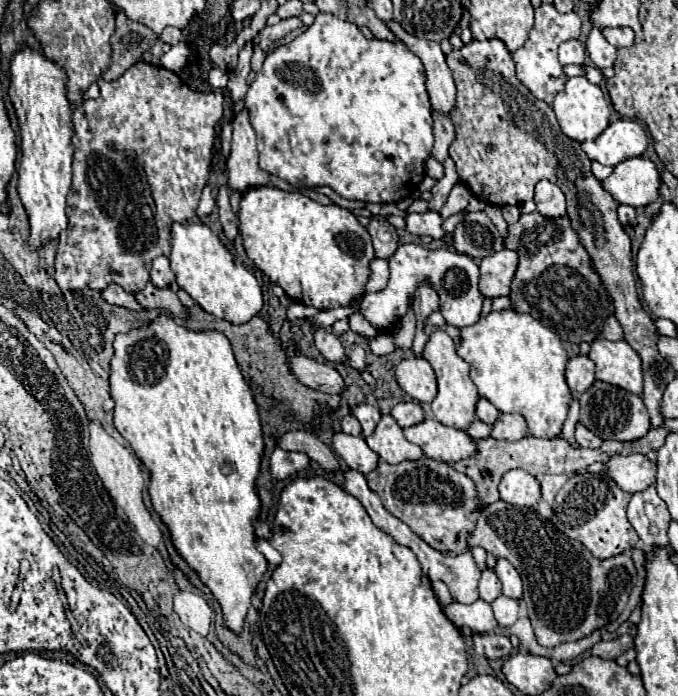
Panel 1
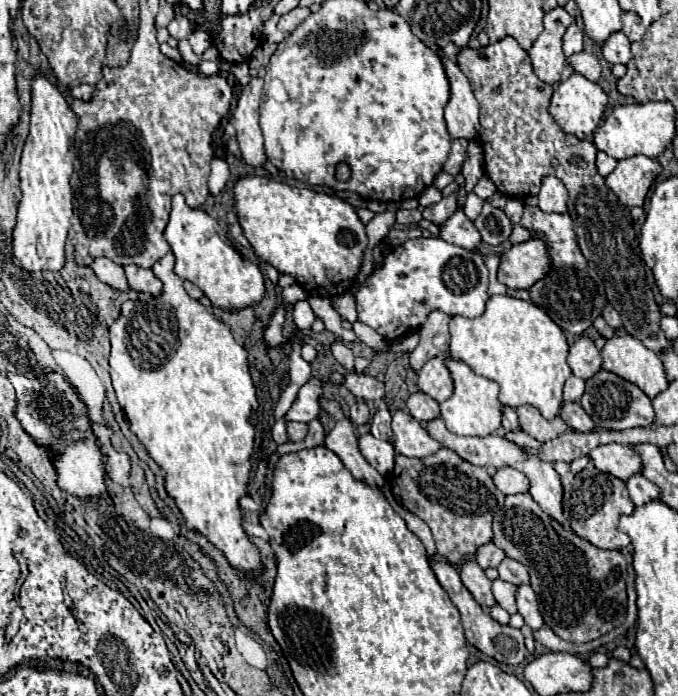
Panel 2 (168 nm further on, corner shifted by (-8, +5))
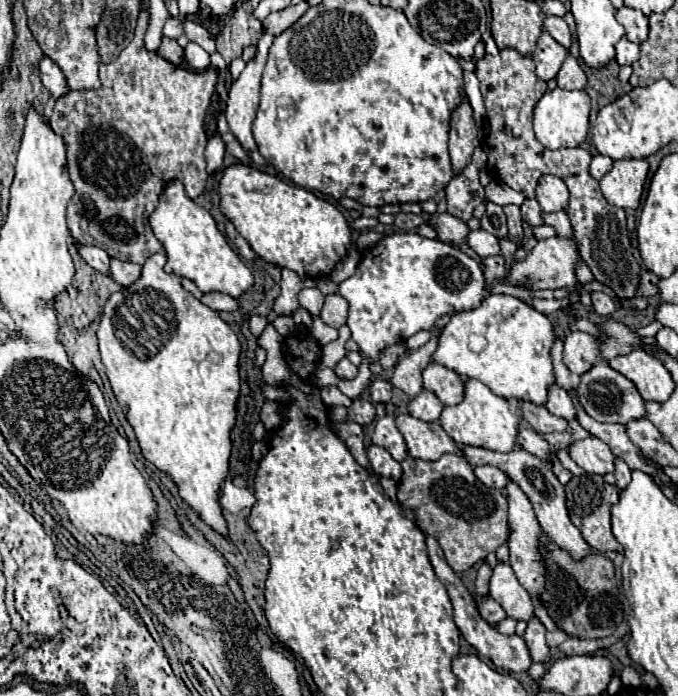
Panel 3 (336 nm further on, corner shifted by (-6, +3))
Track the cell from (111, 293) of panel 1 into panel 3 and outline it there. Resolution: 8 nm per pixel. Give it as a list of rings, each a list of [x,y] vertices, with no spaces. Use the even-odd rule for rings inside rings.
[[[78,244],[78,254],[96,270],[100,270],[102,274],[108,274],[110,268],[108,268],[108,262],[110,262],[110,256],[98,248],[98,246],[84,246],[84,244]]]

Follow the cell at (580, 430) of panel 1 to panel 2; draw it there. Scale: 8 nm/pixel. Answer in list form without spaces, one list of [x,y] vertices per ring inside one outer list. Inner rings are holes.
[[[562,404],[560,418],[564,418],[564,422],[578,432],[592,432],[596,428],[580,404]]]

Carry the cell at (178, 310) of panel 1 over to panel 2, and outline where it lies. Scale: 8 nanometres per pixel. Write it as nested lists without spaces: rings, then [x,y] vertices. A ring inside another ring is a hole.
[[[124,266],[128,284],[132,290],[136,292],[144,292],[144,294],[152,294],[152,296],[160,296],[162,294],[162,282],[154,276],[152,270],[144,270],[140,266]]]

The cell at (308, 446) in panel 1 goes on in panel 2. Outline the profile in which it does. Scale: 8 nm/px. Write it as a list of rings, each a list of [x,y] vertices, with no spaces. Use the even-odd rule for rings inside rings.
[[[290,422],[288,424],[288,438],[292,442],[300,442],[300,438],[306,436],[306,424],[300,424],[300,422]]]

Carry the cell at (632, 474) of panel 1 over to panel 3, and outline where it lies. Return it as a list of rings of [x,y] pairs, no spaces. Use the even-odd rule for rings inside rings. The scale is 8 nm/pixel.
[[[594,436],[574,442],[568,448],[568,454],[580,468],[584,468],[590,474],[614,472],[614,454],[602,440]]]

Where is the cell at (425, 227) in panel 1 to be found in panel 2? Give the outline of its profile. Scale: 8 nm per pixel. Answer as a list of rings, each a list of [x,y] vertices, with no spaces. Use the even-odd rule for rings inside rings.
[[[456,208],[456,212],[438,228],[440,228],[438,236],[450,244],[462,246],[466,250],[476,250],[480,246],[480,232],[476,230],[474,222],[466,218],[462,208]]]

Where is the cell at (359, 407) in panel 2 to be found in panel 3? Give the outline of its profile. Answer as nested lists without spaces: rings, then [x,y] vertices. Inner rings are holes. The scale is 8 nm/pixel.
[[[366,396],[354,398],[354,402],[350,406],[350,420],[352,422],[358,422],[358,424],[366,426],[366,424],[370,424],[374,420],[374,416],[376,416],[376,408]]]

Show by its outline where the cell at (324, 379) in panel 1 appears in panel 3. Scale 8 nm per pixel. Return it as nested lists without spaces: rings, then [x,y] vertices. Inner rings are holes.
[[[376,378],[368,388],[370,388],[370,398],[372,398],[374,404],[388,402],[390,396],[392,396],[392,384],[384,378]]]

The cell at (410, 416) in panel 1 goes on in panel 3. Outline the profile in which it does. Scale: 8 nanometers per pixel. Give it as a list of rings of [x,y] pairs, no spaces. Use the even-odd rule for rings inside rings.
[[[426,390],[420,392],[416,398],[412,398],[408,404],[408,412],[422,422],[436,422],[440,418],[442,408],[444,404],[432,392]]]

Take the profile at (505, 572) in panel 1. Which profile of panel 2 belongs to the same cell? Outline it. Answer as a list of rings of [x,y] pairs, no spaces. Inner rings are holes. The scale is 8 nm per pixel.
[[[518,584],[516,586],[516,602],[518,602],[518,612],[522,614],[524,622],[532,628],[532,630],[538,630],[544,620],[538,612],[538,604],[536,604],[536,596],[534,596],[534,590],[530,588],[530,584]]]

